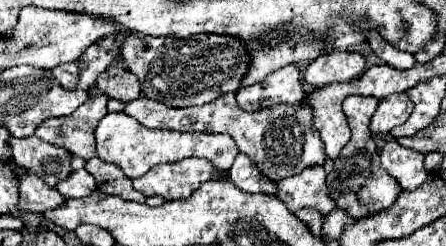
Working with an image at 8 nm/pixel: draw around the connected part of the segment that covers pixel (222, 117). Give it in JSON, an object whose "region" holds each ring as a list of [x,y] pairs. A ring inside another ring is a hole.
{"region":[[[225,93],[225,97],[219,97],[213,103],[201,107],[185,107],[185,109],[167,107],[165,103],[141,97],[139,101],[127,103],[125,113],[149,129],[227,133],[237,143],[239,153],[249,155],[249,159],[257,165],[257,169],[261,169],[261,173],[271,181],[279,181],[293,173],[301,173],[309,165],[325,163],[323,143],[319,139],[317,129],[313,129],[313,107],[309,105],[289,107],[281,103],[249,113],[237,105],[235,93]]]}

